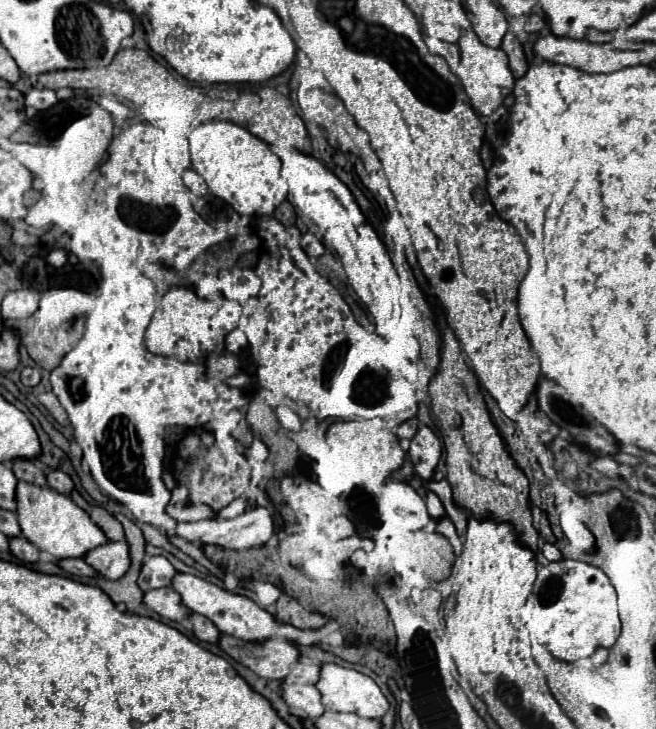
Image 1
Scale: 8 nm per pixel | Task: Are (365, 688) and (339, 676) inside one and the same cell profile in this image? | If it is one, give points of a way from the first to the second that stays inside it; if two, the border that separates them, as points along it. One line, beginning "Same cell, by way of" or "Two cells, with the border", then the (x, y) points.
Same cell, by way of (349, 679)

